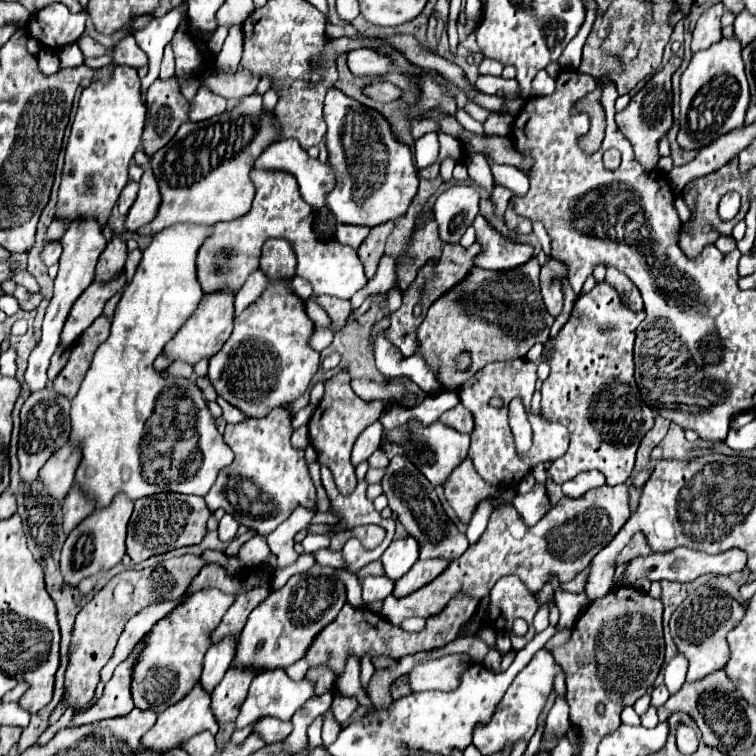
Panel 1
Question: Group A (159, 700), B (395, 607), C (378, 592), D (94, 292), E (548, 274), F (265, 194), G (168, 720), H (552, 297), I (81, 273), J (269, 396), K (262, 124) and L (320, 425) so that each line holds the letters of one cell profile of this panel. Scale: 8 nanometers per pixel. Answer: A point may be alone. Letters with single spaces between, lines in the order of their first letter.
A
B
C
D
E H
F
G
I
J
K
L

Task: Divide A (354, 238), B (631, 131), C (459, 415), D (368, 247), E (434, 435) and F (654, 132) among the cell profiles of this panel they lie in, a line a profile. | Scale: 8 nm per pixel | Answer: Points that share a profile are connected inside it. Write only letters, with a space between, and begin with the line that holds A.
A
B F
C
D
E

